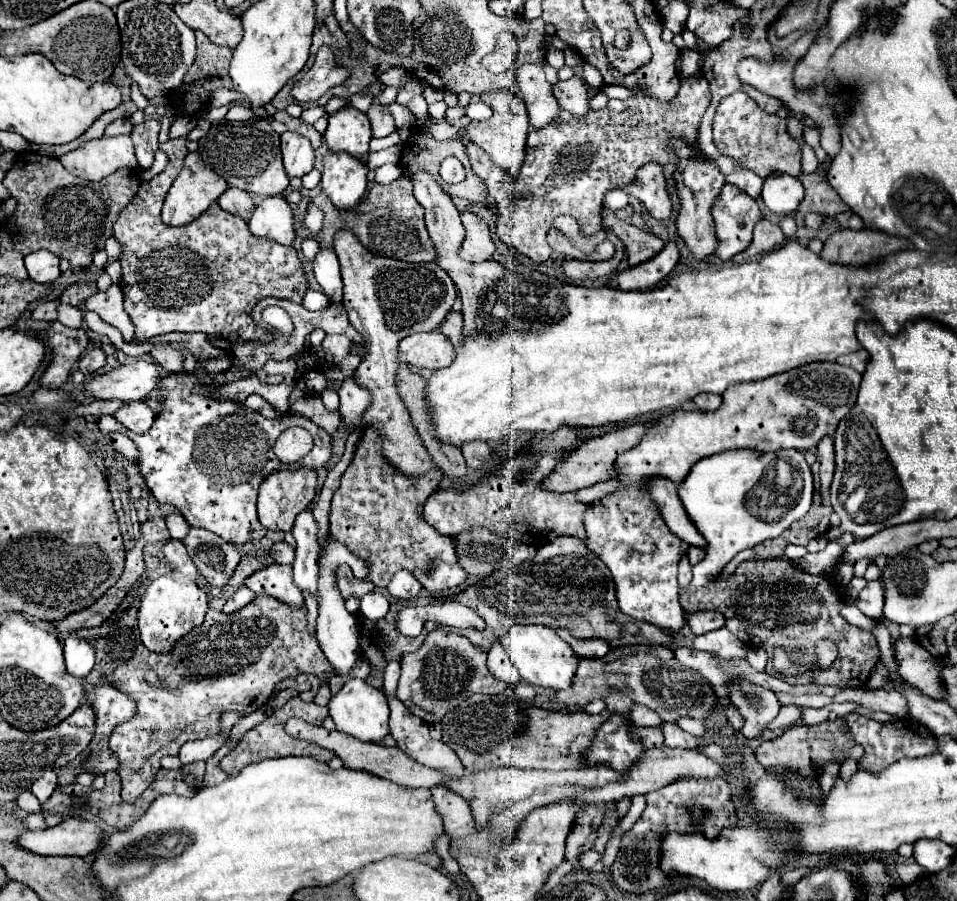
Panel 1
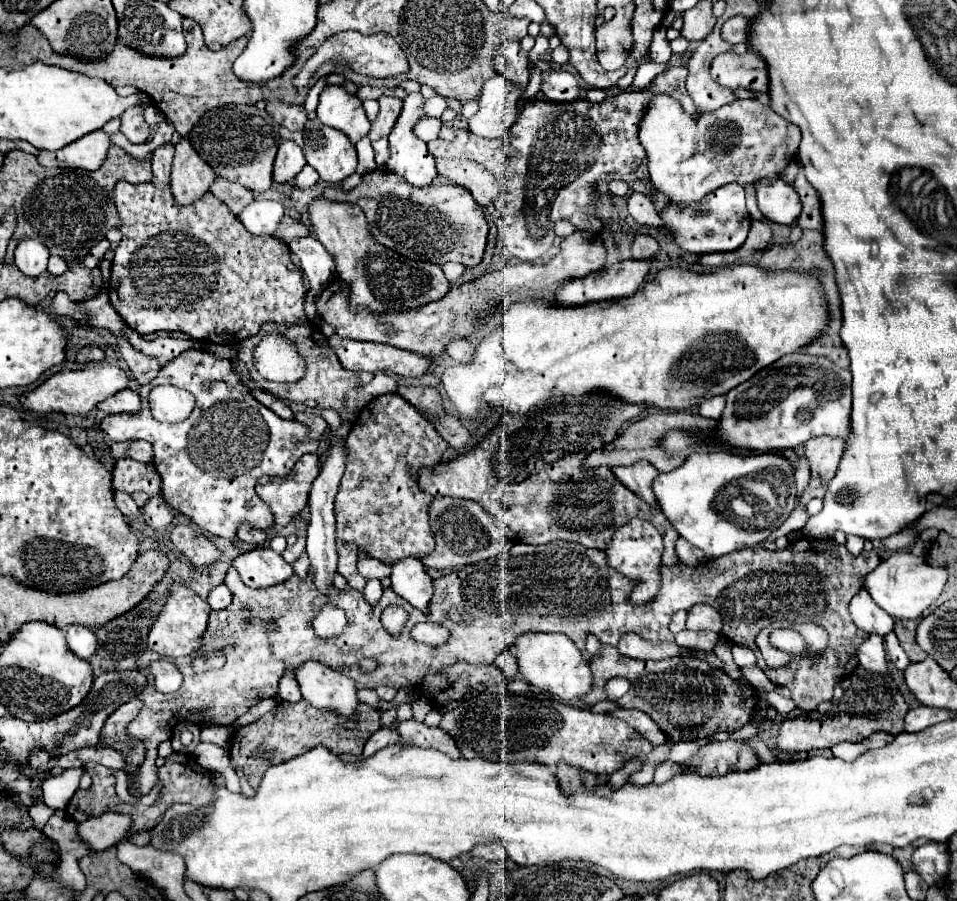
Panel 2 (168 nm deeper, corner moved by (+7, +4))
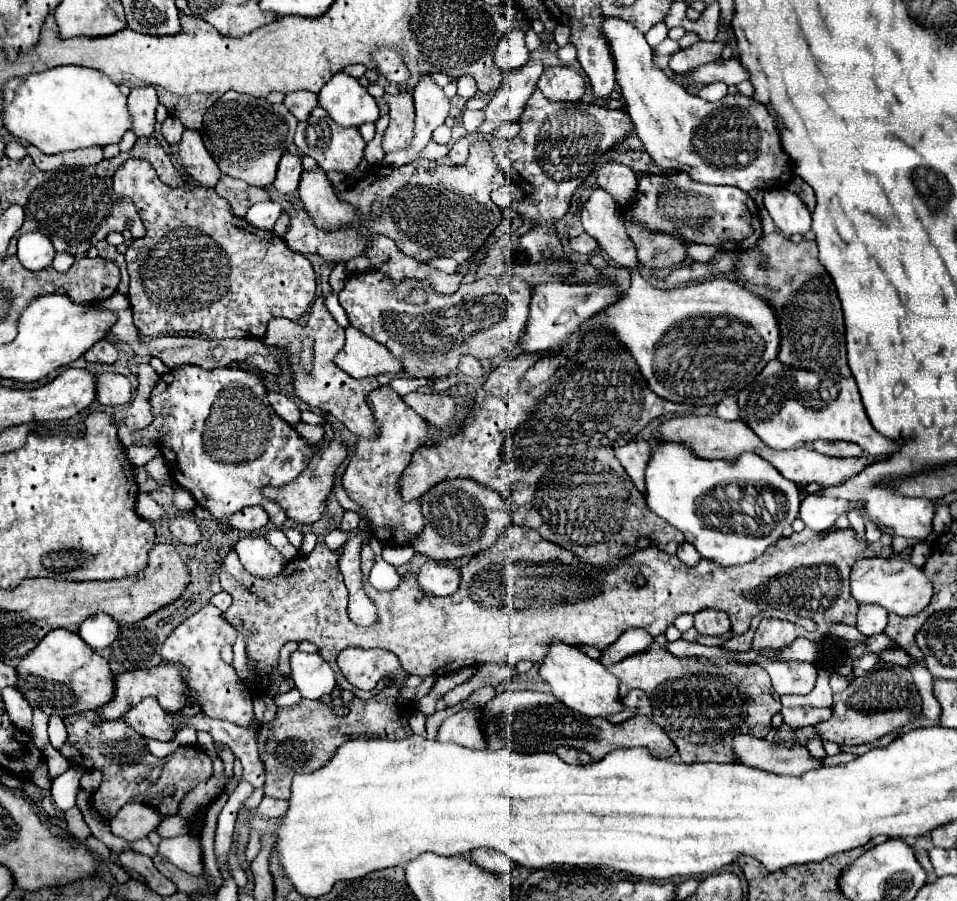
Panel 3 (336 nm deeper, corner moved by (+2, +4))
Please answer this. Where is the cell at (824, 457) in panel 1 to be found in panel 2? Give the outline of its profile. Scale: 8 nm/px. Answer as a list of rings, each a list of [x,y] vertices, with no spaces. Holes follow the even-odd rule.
[[[813,437],[805,443],[805,455],[811,465],[811,481],[801,495],[801,503],[807,505],[815,495],[825,493],[827,483],[835,477],[837,463],[845,451],[845,441],[837,437]]]

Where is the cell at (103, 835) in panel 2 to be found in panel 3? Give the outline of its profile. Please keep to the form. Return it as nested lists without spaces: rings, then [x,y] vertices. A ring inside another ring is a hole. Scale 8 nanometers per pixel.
[[[128,803],[118,815],[110,821],[110,829],[116,837],[132,843],[136,839],[148,837],[160,825],[162,815],[154,813],[154,807],[146,803]]]

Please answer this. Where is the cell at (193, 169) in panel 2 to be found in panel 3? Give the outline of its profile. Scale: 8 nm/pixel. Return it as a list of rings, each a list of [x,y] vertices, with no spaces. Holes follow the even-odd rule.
[[[186,129],[182,133],[182,141],[178,147],[180,147],[182,167],[186,169],[186,173],[192,179],[196,179],[202,187],[214,187],[220,179],[220,169],[206,151],[200,131]]]

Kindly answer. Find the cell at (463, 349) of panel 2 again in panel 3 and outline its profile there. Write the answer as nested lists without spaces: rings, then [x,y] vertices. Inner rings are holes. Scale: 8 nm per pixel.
[[[462,357],[460,365],[458,365],[458,371],[472,377],[472,379],[484,379],[486,371],[482,367],[482,363],[476,359],[476,357]]]

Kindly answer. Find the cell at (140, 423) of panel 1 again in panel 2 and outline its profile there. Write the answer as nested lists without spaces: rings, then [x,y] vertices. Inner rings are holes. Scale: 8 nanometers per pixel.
[[[133,389],[119,391],[119,393],[107,397],[107,401],[101,401],[101,405],[97,405],[97,409],[105,411],[107,415],[113,415],[113,413],[129,413],[129,415],[137,415],[137,413],[141,411],[139,393],[133,391]]]

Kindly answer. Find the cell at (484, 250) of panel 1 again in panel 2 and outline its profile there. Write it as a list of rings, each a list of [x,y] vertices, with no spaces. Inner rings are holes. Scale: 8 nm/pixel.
[[[371,171],[363,175],[361,185],[357,185],[351,191],[343,191],[341,187],[327,187],[323,191],[323,197],[329,201],[355,201],[365,211],[365,217],[369,221],[369,233],[387,249],[397,251],[399,255],[405,255],[409,259],[417,261],[429,261],[443,265],[447,261],[463,263],[465,267],[475,267],[483,259],[485,241],[487,241],[487,221],[483,217],[481,205],[469,195],[467,189],[459,185],[429,185],[429,187],[411,187],[403,177],[387,171]]]

